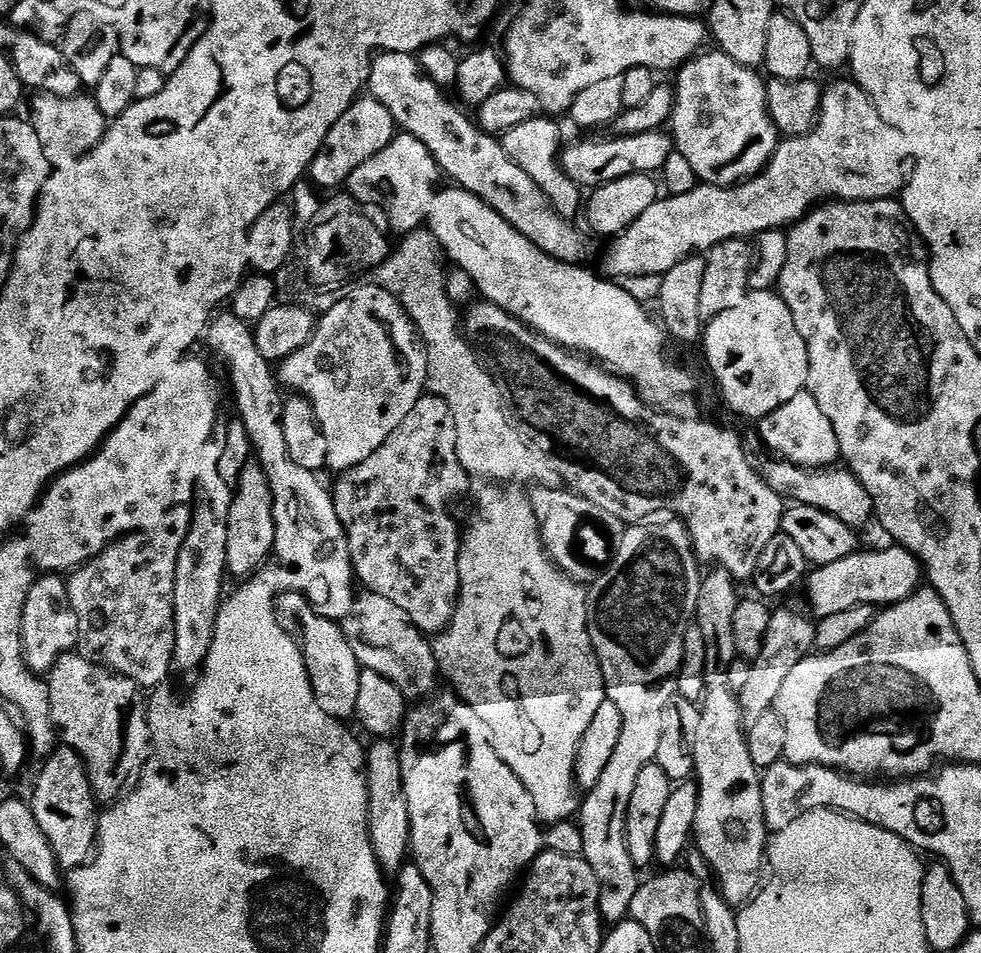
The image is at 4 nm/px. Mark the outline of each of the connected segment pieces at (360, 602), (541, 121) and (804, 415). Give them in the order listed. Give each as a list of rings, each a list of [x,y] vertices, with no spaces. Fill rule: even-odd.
[[[367,590],[361,591],[355,597],[355,611],[343,621],[342,627],[350,642],[350,647],[354,650],[354,658],[358,658],[361,669],[374,670],[374,674],[382,674],[382,678],[386,678],[386,682],[394,682],[394,686],[398,686],[398,690],[402,690],[405,700],[423,702],[437,691],[436,683],[441,683],[442,677],[429,637],[419,628],[414,627],[412,619],[402,610],[398,610],[398,606],[394,606],[394,602],[387,601],[380,594]]]
[[[537,116],[505,133],[501,139],[501,144],[506,150],[507,156],[516,165],[521,166],[526,174],[530,174],[530,178],[533,178],[535,184],[546,194],[546,198],[554,211],[564,220],[572,222],[577,219],[579,210],[581,213],[584,194],[581,187],[573,182],[565,174],[564,169],[560,167],[558,157],[562,150],[562,143],[560,144],[560,130],[557,124],[559,123],[551,117]]]
[[[807,390],[794,394],[790,402],[764,417],[759,421],[758,428],[761,438],[776,451],[775,455],[798,468],[823,470],[833,467],[840,460],[838,434],[834,434],[830,418],[822,414],[822,406],[814,402],[814,398]]]

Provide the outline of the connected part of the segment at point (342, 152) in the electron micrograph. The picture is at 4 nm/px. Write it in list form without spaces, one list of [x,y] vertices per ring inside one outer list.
[[[367,94],[361,95],[349,106],[346,114],[342,114],[342,118],[334,122],[330,134],[326,134],[318,154],[312,160],[310,169],[312,184],[320,190],[324,188],[343,189],[347,185],[350,174],[358,170],[362,162],[386,150],[386,146],[390,146],[390,142],[397,134],[398,129],[394,118],[390,118],[390,110],[386,110],[386,106],[382,106],[382,102],[378,102],[374,97]]]

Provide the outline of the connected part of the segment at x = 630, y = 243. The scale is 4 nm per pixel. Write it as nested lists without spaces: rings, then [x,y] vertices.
[[[845,78],[823,89],[816,123],[806,134],[781,139],[772,161],[760,175],[742,184],[733,184],[730,188],[700,182],[694,190],[690,190],[690,194],[657,198],[654,206],[650,206],[650,210],[646,210],[638,222],[631,224],[609,243],[612,245],[604,256],[603,275],[608,278],[638,275],[664,277],[668,271],[674,270],[674,266],[678,266],[678,262],[697,254],[707,254],[714,246],[727,240],[748,240],[761,236],[763,232],[787,229],[825,202],[887,200],[895,197],[906,183],[904,163],[907,160],[910,160],[908,135],[891,128],[882,114],[878,114],[872,99],[855,82]]]

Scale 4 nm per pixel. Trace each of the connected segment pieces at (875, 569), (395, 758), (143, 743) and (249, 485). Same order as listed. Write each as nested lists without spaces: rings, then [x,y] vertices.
[[[891,547],[880,548],[877,552],[858,550],[855,555],[838,562],[813,567],[806,577],[808,604],[813,612],[811,615],[816,618],[830,618],[830,614],[854,610],[854,606],[887,606],[913,596],[922,584],[920,562],[906,549]]]
[[[376,738],[366,748],[364,777],[368,787],[368,833],[374,846],[374,858],[385,877],[396,878],[409,863],[412,850],[410,802],[406,802],[406,786],[402,778],[400,745],[388,738]]]
[[[65,653],[46,676],[50,714],[59,739],[80,756],[93,793],[111,806],[134,792],[152,755],[145,689],[87,655]]]
[[[250,462],[242,470],[242,474],[232,493],[230,506],[229,533],[227,535],[226,562],[227,575],[248,578],[267,556],[273,555],[275,546],[274,506],[272,505],[271,486],[267,481],[263,466]]]

